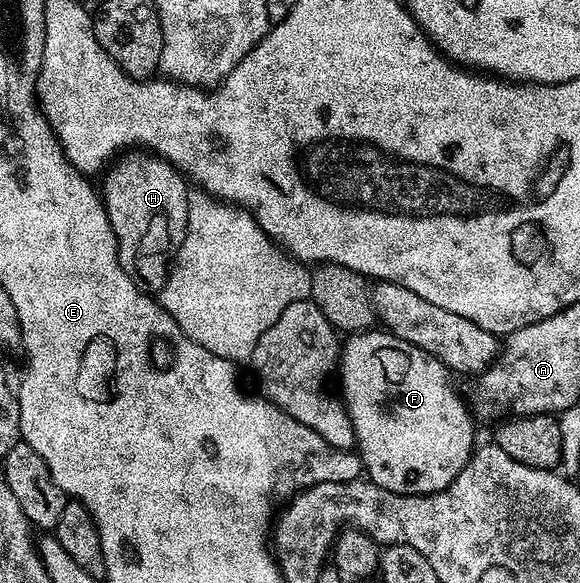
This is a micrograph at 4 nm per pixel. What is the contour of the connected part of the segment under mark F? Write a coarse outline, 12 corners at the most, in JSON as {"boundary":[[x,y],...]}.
{"boundary":[[387,330],[338,380],[371,483],[429,496],[476,428],[453,373]]}

